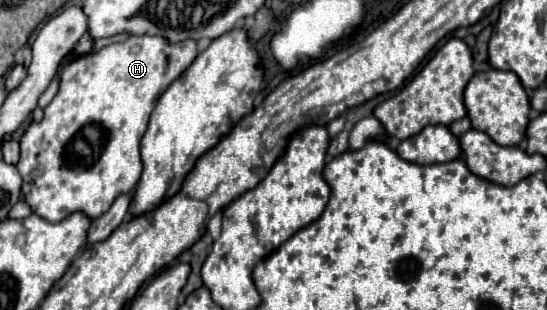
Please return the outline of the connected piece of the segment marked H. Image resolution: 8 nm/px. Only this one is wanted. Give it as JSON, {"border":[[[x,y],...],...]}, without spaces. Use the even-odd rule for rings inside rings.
{"border":[[[131,36],[125,42],[109,44],[109,46],[101,48],[95,54],[85,54],[85,56],[79,56],[79,58],[71,60],[63,70],[59,92],[55,94],[51,104],[45,108],[45,118],[39,124],[31,122],[31,128],[21,138],[21,160],[17,164],[17,170],[19,170],[21,178],[23,178],[23,194],[25,194],[27,204],[31,206],[31,210],[37,216],[41,216],[41,218],[45,218],[49,222],[61,222],[63,218],[67,218],[73,212],[83,212],[85,216],[95,220],[95,218],[99,218],[101,214],[105,214],[109,210],[109,206],[113,204],[113,200],[117,196],[133,192],[137,182],[139,182],[139,178],[141,178],[141,170],[143,170],[141,156],[139,156],[139,146],[141,146],[141,138],[143,138],[143,134],[147,130],[151,110],[155,108],[155,100],[167,90],[167,86],[175,78],[179,78],[185,72],[185,68],[195,60],[195,56],[197,56],[197,44],[193,40],[185,40],[185,42],[179,42],[179,44],[169,44],[165,38],[157,38],[157,36]]]}

